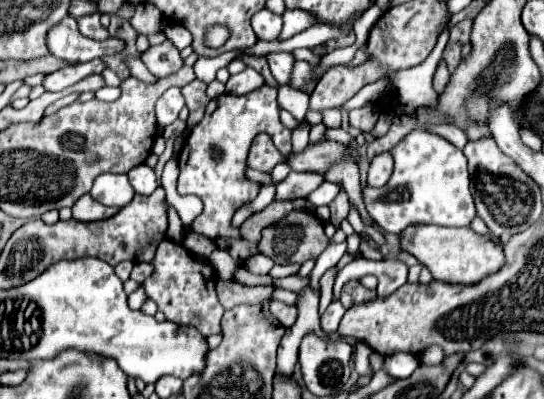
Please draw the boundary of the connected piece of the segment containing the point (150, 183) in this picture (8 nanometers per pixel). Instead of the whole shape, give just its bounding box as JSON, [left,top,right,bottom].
[127,164,159,196]

